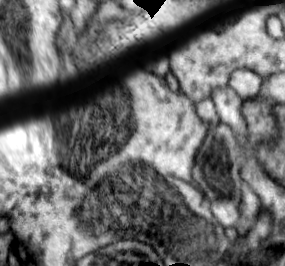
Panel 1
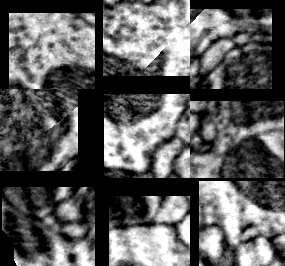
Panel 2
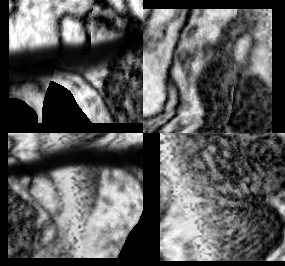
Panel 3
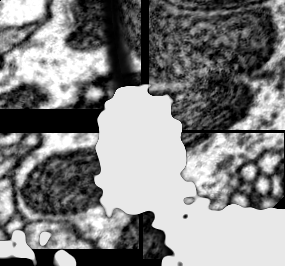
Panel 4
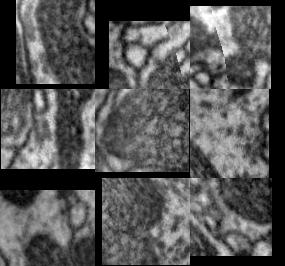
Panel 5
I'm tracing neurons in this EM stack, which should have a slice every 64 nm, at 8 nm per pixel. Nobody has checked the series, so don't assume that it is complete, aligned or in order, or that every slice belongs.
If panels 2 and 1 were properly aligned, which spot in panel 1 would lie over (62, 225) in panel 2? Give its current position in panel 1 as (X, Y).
(233, 215)

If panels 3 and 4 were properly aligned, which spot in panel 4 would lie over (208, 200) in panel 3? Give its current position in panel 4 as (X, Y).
(174, 85)

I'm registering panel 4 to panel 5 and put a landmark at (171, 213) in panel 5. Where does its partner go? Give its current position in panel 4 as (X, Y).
(258, 109)

